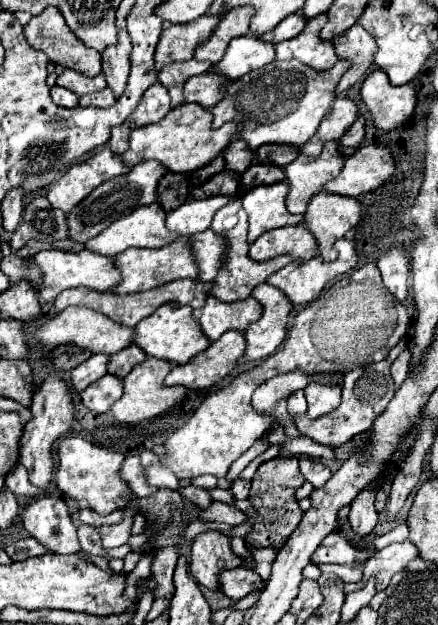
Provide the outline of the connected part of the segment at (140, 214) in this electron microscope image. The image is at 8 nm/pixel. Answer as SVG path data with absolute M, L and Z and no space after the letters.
M150 203L146 207L138 207L136 211L132 211L130 215L126 215L124 219L118 219L114 221L110 227L106 227L100 235L88 239L84 243L84 247L92 253L98 253L98 255L116 255L128 247L146 247L146 249L160 249L160 247L166 247L170 245L178 235L176 233L170 233L164 225L164 219L166 219L166 213L162 211L162 207L158 203Z

